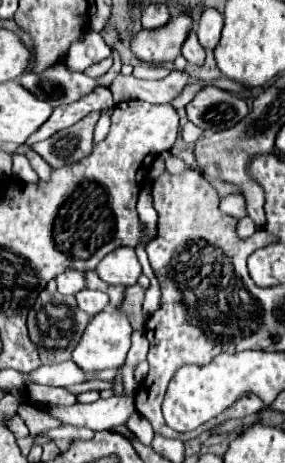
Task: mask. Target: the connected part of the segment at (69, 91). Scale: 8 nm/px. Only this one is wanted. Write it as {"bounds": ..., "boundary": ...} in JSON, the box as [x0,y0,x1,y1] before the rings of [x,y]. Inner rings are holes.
{"bounds":[20,50,122,108],"boundary":[[[116,50],[112,51],[112,57],[114,60],[112,68],[102,78],[88,78],[82,72],[70,72],[64,64],[56,64],[44,70],[42,74],[26,72],[20,78],[20,84],[26,90],[30,90],[34,96],[38,96],[40,100],[48,100],[52,108],[62,106],[62,104],[72,104],[80,100],[82,96],[90,94],[94,88],[108,86],[114,80],[114,76],[122,68],[122,61]]]}

